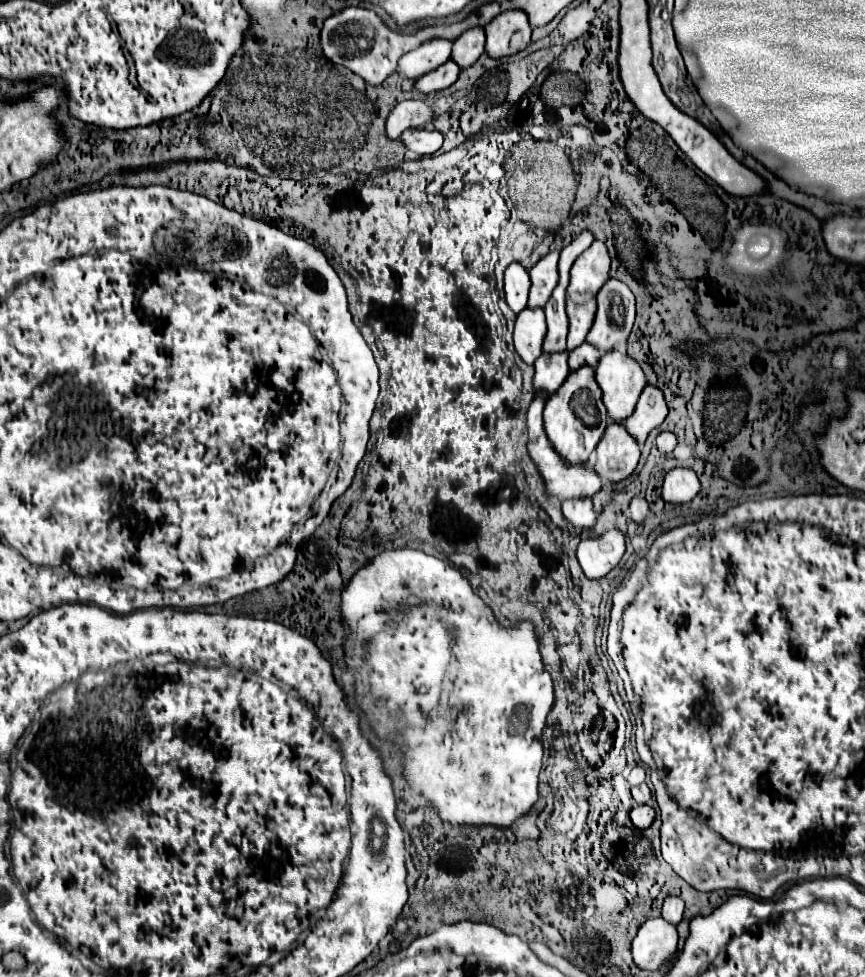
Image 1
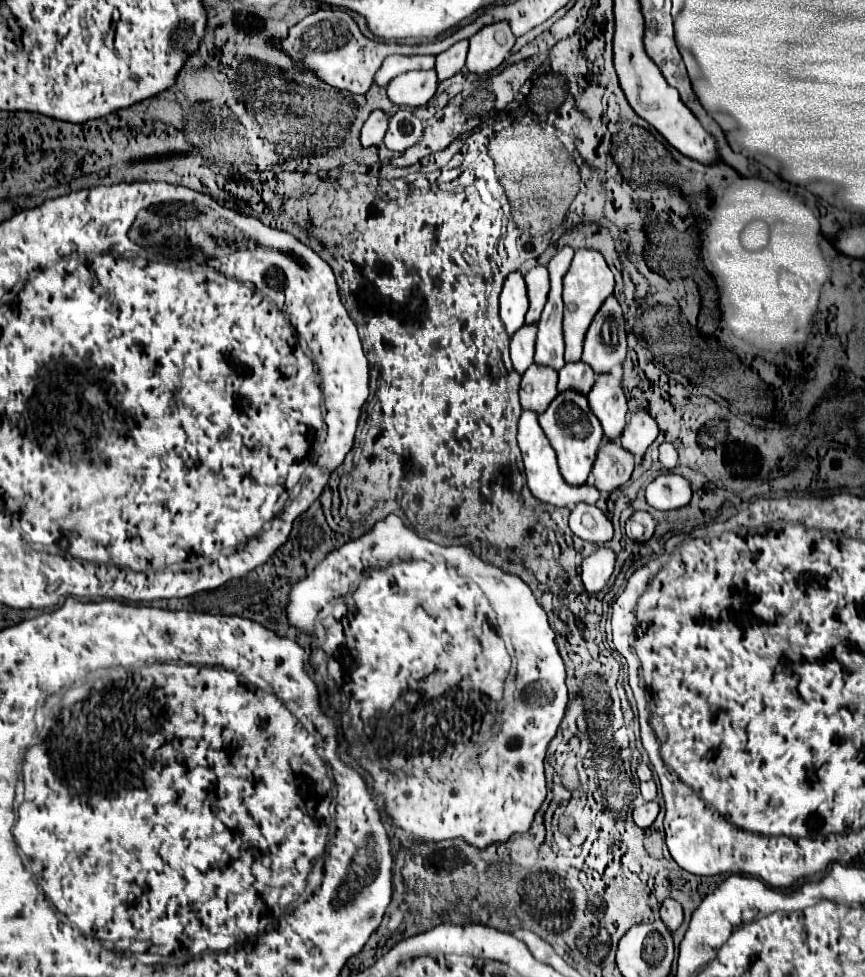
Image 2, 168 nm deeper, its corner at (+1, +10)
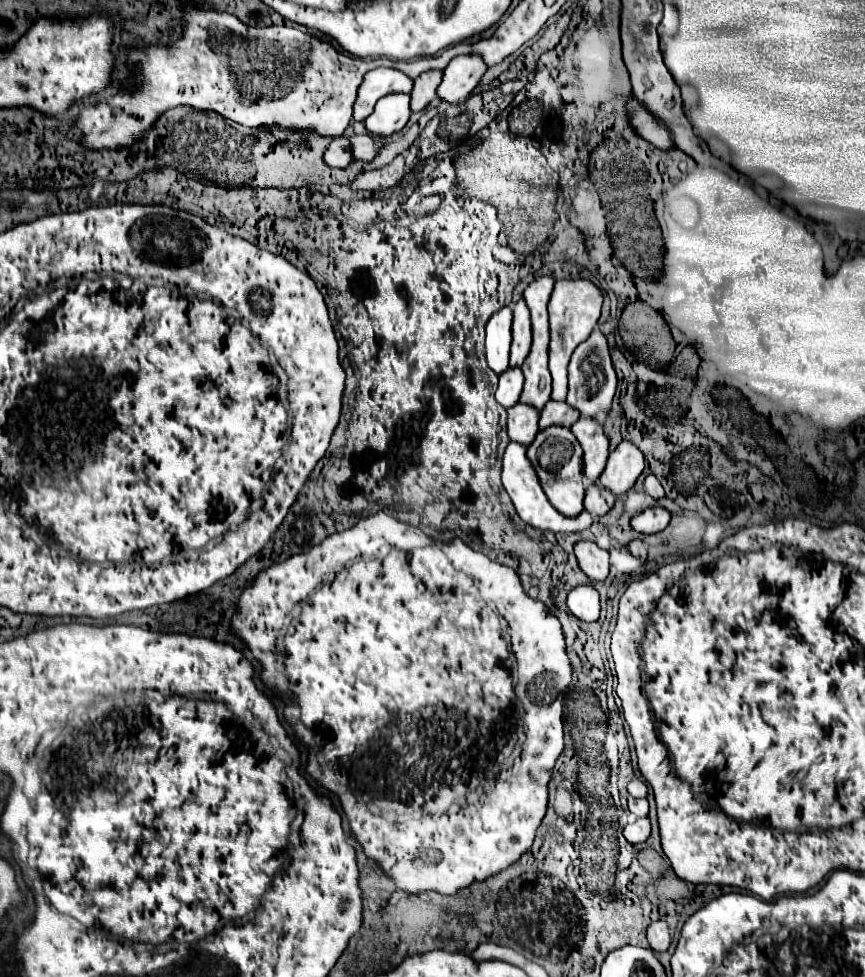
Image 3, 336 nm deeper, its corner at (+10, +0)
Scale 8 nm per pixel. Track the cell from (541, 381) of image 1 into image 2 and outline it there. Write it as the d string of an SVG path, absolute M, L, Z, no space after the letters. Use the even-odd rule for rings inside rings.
M531 366L523 378L519 388L521 408L531 410L535 414L543 414L551 400L557 396L557 372L553 368Z

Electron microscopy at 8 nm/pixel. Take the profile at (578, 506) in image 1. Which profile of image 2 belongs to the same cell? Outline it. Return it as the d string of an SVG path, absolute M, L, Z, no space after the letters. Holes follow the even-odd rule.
M583 502L577 504L575 510L571 510L569 526L575 536L597 546L607 544L613 538L611 520L597 506L589 506Z

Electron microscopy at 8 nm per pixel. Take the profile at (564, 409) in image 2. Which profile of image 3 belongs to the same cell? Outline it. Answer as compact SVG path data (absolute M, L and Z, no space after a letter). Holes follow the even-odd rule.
M548 426L540 430L528 448L528 458L538 472L544 494L548 496L550 504L566 516L576 516L578 512L584 510L582 506L582 500L584 500L582 454L584 452L582 452L580 442L572 434L572 430L566 426Z

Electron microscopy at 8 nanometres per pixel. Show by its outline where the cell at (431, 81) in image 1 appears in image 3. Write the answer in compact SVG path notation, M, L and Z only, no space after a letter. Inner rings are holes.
M388 94L388 96L384 96L384 98L380 98L376 102L374 112L364 120L364 124L374 136L390 136L394 132L400 132L406 126L410 114L412 114L412 110L410 110L410 94Z

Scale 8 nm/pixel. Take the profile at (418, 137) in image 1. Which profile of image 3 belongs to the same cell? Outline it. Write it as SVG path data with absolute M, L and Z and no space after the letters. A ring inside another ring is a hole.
M366 134L366 136L352 136L350 144L352 144L354 158L356 160L366 160L366 162L372 162L378 156L380 148L382 148L382 142L378 142L370 134Z

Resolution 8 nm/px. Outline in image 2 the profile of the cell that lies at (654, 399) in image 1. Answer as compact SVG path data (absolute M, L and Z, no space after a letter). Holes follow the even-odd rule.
M637 410L631 414L631 422L627 424L619 440L621 440L621 446L635 456L635 462L639 462L645 456L647 448L655 442L657 434L659 434L657 424L649 416L649 412Z

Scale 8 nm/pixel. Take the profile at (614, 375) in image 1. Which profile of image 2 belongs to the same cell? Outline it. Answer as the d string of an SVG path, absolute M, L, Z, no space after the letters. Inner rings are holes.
M603 374L597 378L593 390L587 396L591 412L597 416L603 428L605 440L617 440L625 426L627 398L621 390L621 378Z

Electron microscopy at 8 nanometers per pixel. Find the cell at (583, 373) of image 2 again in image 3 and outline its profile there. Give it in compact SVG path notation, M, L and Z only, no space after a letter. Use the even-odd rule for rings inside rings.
M550 400L546 402L546 406L542 408L542 414L540 414L540 428L546 428L550 424L566 424L566 426L572 426L574 420L578 420L580 412L570 406L568 402L556 402L556 400Z

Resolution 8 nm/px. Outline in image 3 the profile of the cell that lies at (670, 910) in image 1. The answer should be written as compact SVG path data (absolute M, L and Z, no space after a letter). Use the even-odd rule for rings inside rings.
M656 920L648 926L648 942L654 952L664 952L670 946L670 932L664 920Z

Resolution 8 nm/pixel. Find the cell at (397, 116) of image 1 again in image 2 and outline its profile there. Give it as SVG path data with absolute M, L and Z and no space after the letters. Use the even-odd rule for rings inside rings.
M375 110L363 124L361 128L361 134L359 134L359 140L361 140L361 146L369 148L369 146L375 146L383 140L383 134L387 132L387 116L381 112L381 110Z

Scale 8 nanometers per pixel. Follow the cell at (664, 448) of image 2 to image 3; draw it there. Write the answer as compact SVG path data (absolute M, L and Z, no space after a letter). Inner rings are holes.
M648 474L646 476L646 492L652 496L652 498L662 498L664 496L664 488L662 488L662 484L658 482L658 478L654 476L654 474Z

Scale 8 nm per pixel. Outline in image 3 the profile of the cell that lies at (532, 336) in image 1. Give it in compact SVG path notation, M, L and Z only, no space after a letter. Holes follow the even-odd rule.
M518 366L508 368L506 372L502 372L500 374L500 384L498 384L498 390L496 390L496 400L504 408L514 406L514 402L518 402L518 398L520 398L522 382L524 382L524 376L522 376L522 370Z

